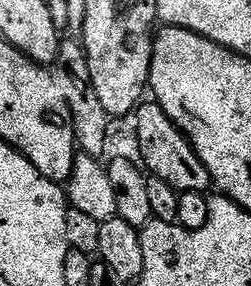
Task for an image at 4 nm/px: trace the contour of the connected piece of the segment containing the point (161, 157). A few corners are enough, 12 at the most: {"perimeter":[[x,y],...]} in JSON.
{"perimeter":[[159,104],[133,113],[142,167],[178,193],[206,193],[209,170]]}

